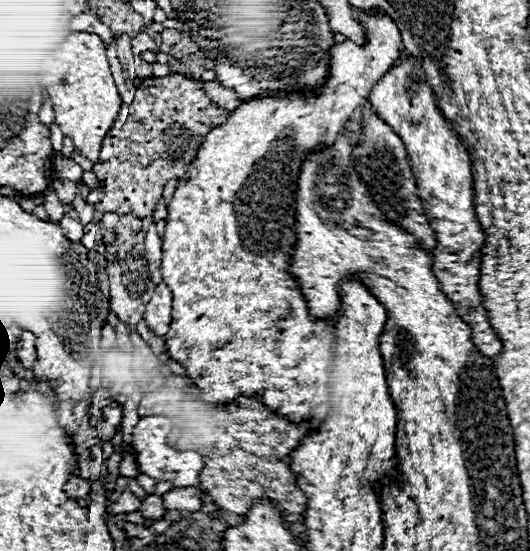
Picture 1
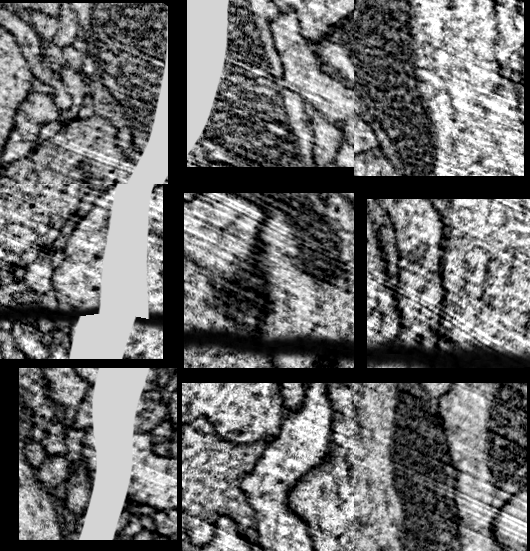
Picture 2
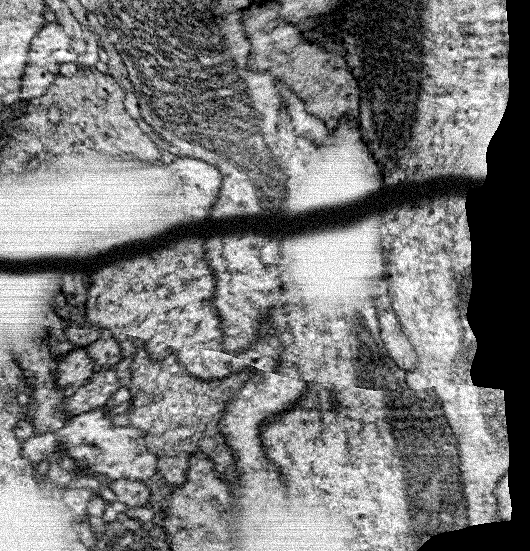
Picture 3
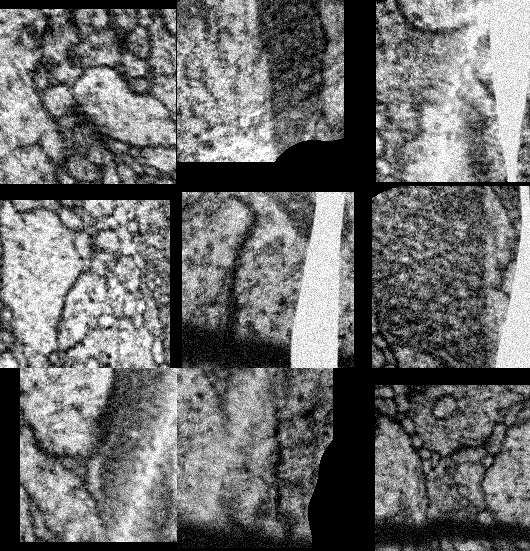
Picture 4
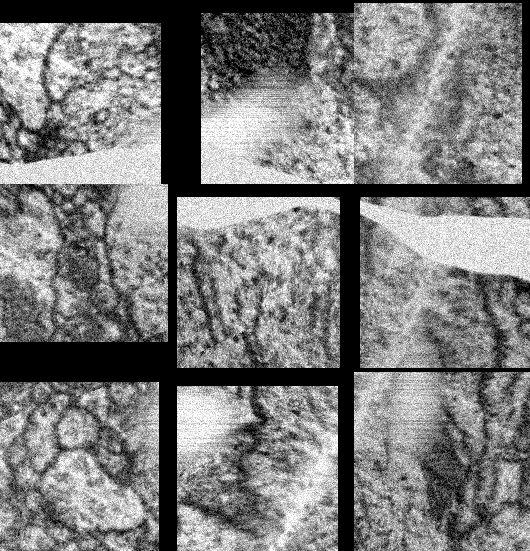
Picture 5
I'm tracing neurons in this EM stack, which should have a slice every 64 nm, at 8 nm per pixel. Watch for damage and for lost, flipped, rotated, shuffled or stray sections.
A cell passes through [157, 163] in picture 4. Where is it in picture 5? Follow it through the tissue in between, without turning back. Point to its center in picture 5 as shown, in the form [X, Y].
[125, 546]

